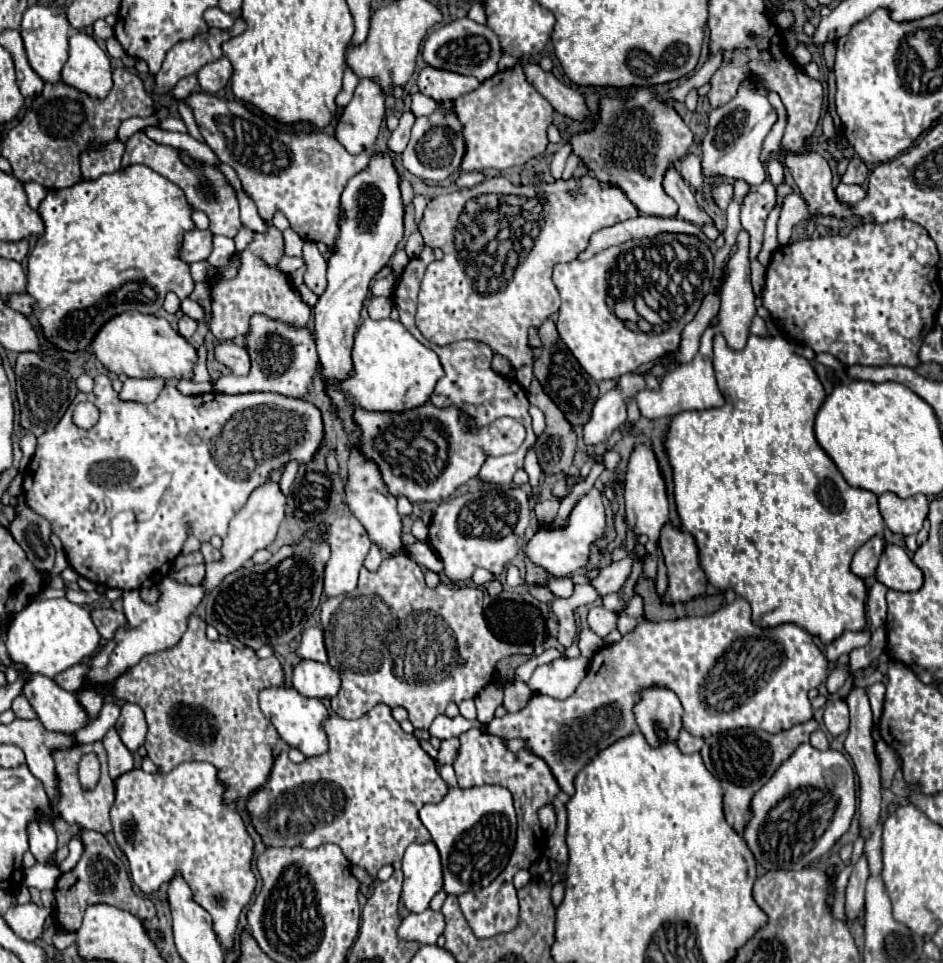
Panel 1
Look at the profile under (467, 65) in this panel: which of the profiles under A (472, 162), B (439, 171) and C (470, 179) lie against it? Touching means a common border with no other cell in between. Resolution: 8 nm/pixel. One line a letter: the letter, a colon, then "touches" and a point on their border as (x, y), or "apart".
A: touches (488, 77)
B: apart
C: apart

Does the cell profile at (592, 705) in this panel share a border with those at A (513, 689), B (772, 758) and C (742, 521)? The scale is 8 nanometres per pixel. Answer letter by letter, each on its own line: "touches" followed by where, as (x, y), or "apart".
A: touches (521, 707)
B: touches (758, 728)
C: touches (770, 626)

